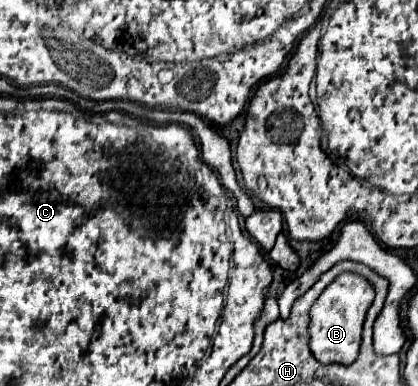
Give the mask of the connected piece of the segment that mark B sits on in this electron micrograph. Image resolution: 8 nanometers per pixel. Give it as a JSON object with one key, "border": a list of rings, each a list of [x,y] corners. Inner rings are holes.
{"border":[[[340,273],[316,299],[310,309],[310,353],[322,363],[338,363],[338,365],[352,365],[358,357],[360,341],[362,341],[362,327],[366,313],[374,301],[374,287],[358,273]]]}

